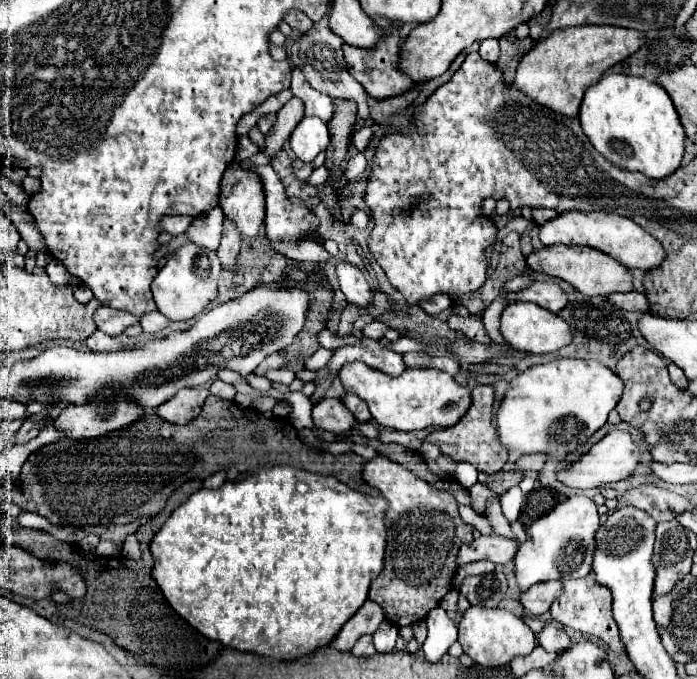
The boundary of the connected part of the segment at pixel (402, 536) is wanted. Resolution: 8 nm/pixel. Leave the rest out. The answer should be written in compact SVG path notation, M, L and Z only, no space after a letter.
M377 455L373 461L367 461L363 479L371 487L379 489L389 501L389 511L385 517L385 567L371 583L369 599L385 611L387 621L397 627L407 627L423 621L427 613L449 593L451 579L457 571L459 547L473 541L473 527L463 523L457 513L457 501L447 491L431 487L427 481L415 477L411 471L389 461L387 457Z

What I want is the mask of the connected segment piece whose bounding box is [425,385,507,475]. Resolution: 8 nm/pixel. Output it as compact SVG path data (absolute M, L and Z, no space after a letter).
M477 385L473 389L473 405L467 411L467 417L463 421L459 421L459 425L445 429L445 431L433 431L425 437L425 441L437 445L441 449L443 455L455 459L455 461L465 461L475 465L477 471L493 475L497 471L503 469L505 461L507 461L507 451L503 451L503 447L499 447L497 443L497 433L495 427L491 423L491 411L493 411L493 399L495 399L495 391L487 385Z

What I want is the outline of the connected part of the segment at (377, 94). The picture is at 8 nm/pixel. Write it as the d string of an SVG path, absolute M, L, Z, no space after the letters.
M395 25L391 31L385 31L385 41L381 41L377 45L377 49L373 51L365 51L359 47L351 47L345 45L343 53L349 61L349 71L351 75L365 87L365 91L369 93L369 97L373 99L389 99L389 97L397 97L403 95L405 91L409 91L415 83L411 81L411 77L407 73L403 73L399 69L399 47L397 47L397 39L399 39L399 25Z

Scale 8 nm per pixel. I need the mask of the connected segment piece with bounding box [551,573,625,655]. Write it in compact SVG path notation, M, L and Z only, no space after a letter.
M589 573L583 579L563 579L563 593L553 601L551 605L551 615L557 623L571 627L575 631L581 631L585 635L595 635L601 641L607 643L609 651L613 651L615 655L625 653L625 647L617 635L617 625L615 619L611 615L611 595L609 589L603 585L595 583L595 575Z

